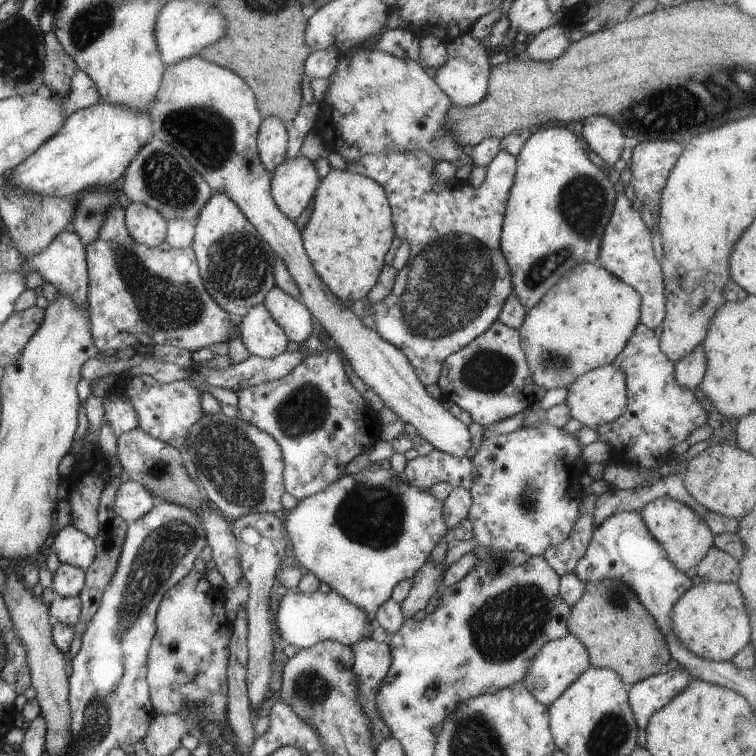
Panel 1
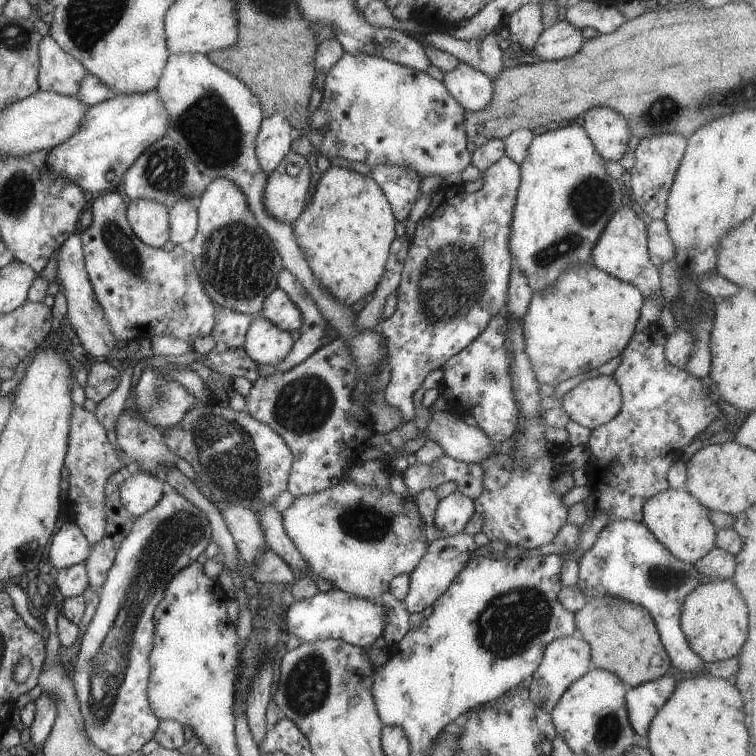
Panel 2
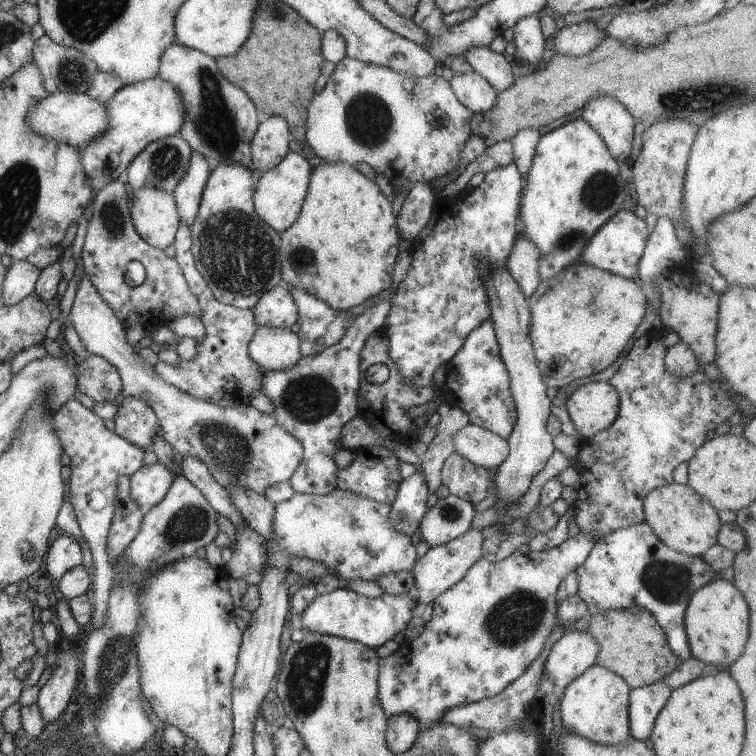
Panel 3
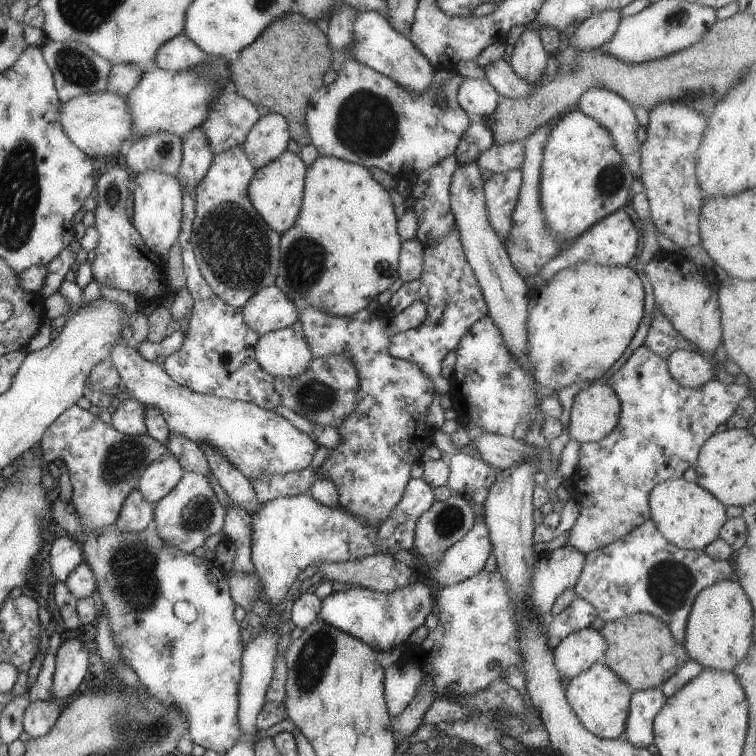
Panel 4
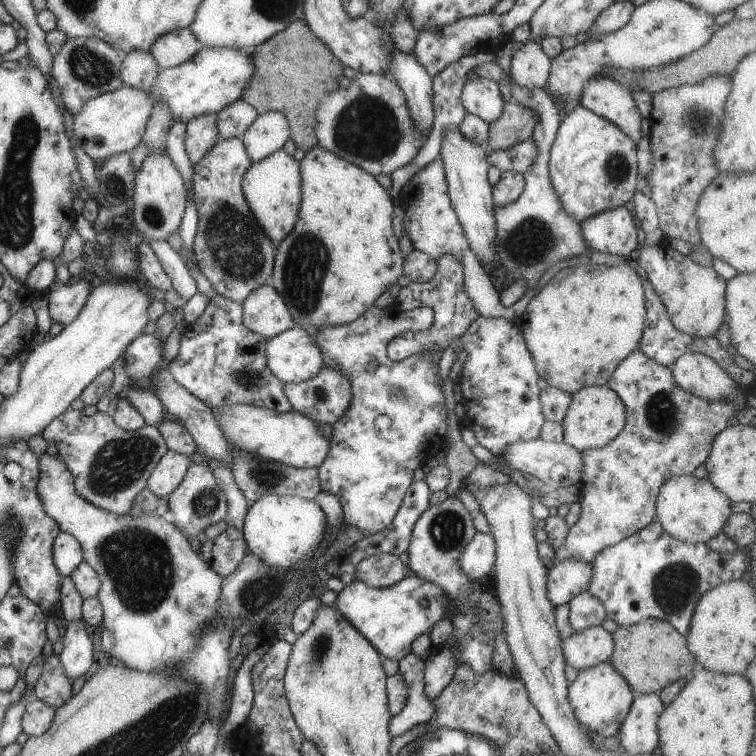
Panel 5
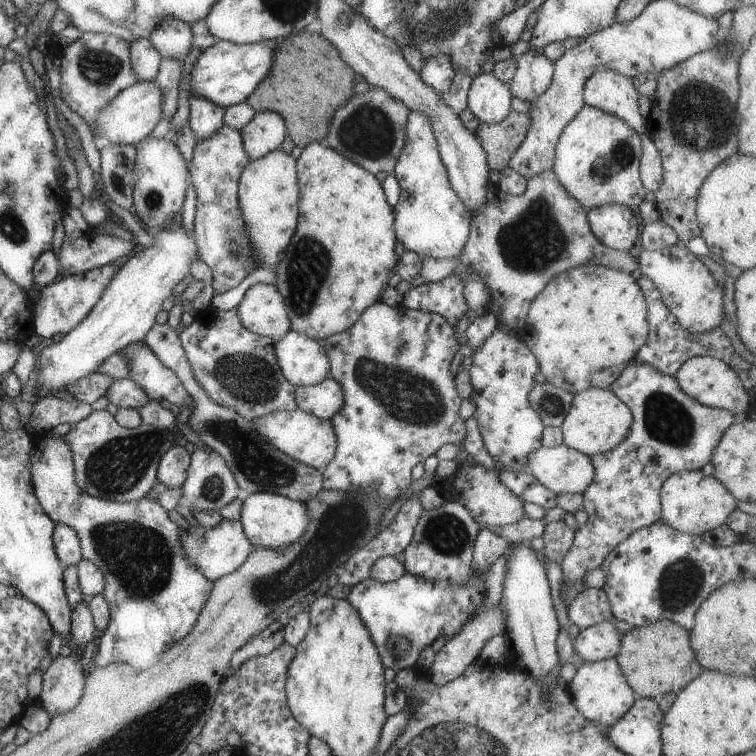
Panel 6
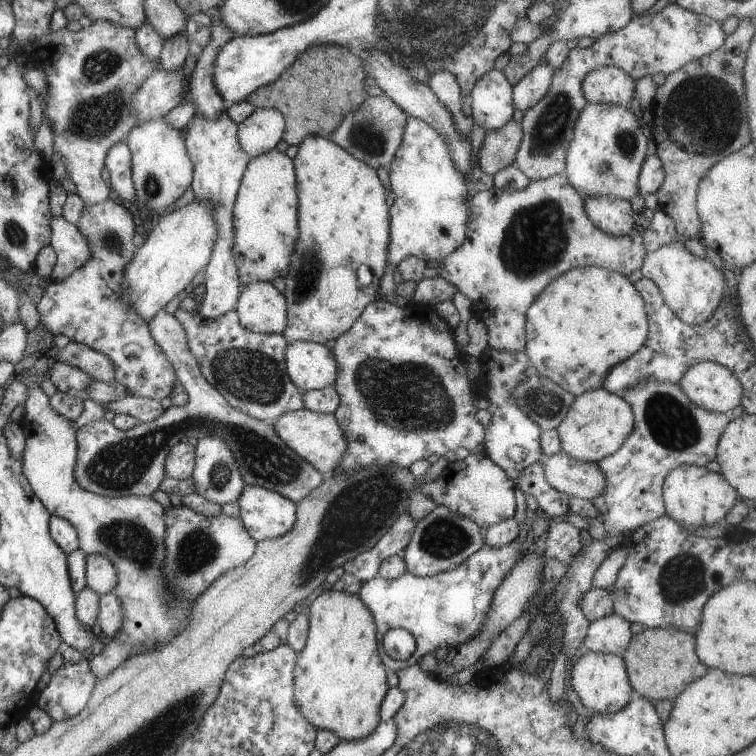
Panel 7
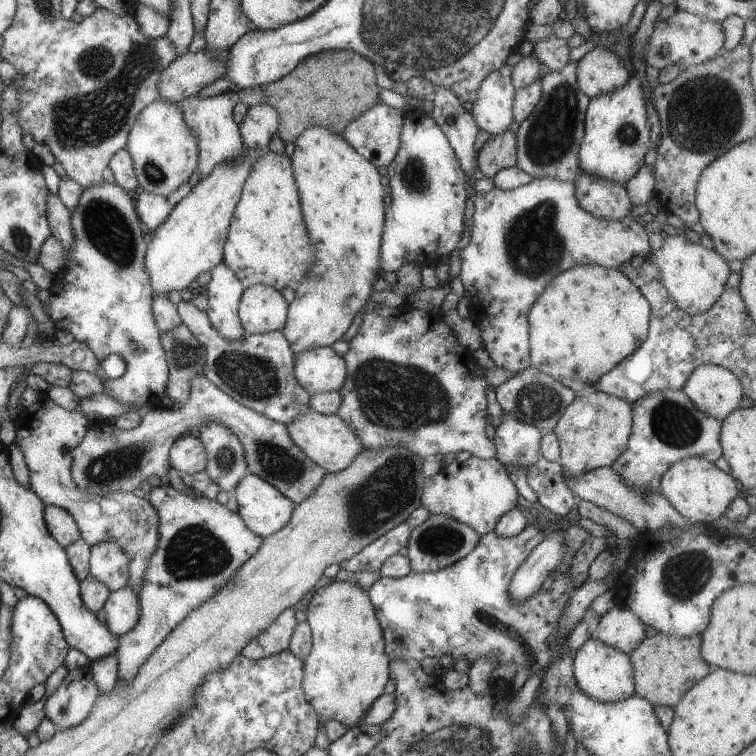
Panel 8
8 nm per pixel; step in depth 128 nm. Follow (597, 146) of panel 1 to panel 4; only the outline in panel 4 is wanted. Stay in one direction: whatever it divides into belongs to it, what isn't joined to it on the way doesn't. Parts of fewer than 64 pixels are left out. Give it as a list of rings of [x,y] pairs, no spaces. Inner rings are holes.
[[[593,88],[582,94],[578,101],[578,108],[586,116],[597,120],[612,135],[615,147],[624,157],[627,166],[631,168],[631,171],[636,177],[640,178],[641,143],[636,137],[639,124],[638,117],[636,117],[637,113],[634,111],[631,102],[610,89]]]

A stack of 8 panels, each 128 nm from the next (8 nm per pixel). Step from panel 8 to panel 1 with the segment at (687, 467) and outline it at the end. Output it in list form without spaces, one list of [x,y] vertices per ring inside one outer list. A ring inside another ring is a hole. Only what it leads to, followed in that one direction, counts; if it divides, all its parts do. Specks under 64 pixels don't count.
[[[671,498],[651,500],[644,506],[641,515],[651,535],[665,548],[667,558],[685,573],[693,573],[695,566],[714,546],[715,534],[698,513],[682,501]]]

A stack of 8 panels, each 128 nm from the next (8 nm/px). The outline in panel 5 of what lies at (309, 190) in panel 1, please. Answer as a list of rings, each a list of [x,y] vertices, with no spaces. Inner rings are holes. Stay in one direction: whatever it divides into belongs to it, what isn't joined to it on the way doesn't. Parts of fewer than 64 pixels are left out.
[[[284,148],[252,163],[242,179],[242,190],[255,217],[262,225],[268,238],[278,246],[292,232],[298,222],[302,202],[302,183],[300,163]]]

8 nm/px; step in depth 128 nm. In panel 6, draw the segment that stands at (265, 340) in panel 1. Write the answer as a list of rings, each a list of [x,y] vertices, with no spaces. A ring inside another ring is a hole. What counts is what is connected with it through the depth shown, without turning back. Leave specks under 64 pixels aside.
[[[290,330],[276,341],[275,351],[283,375],[296,387],[315,385],[330,376],[327,352],[316,339]]]

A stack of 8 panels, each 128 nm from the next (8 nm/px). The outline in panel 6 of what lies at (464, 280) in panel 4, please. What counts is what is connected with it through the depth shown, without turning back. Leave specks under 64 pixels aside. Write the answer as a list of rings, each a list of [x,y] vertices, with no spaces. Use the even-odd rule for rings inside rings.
[[[450,275],[436,284],[427,282],[412,287],[404,296],[406,309],[424,311],[443,316],[452,326],[465,315],[469,306],[463,295],[465,283],[460,277]]]

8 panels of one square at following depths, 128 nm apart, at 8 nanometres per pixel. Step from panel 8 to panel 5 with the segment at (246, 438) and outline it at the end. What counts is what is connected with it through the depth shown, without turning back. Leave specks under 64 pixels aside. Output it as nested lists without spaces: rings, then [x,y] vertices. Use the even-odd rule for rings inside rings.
[[[68,408],[41,435],[56,445],[59,456],[70,469],[76,492],[97,507],[120,516],[130,512],[136,495],[147,488],[154,467],[169,449],[155,426],[146,424],[135,431],[123,431],[112,416],[101,411],[84,415]],[[228,444],[228,448],[233,477],[250,505],[264,495],[288,495],[312,501],[321,491],[319,470],[316,467],[305,469],[286,466],[276,461],[263,459],[254,453],[239,451],[230,447],[230,444]]]

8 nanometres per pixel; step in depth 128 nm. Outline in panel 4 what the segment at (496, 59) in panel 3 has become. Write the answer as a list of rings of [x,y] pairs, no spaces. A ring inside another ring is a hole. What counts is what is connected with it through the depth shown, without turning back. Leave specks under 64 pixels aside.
[[[498,59],[484,66],[485,78],[502,97],[517,99],[533,91],[534,84],[522,80],[506,59]]]

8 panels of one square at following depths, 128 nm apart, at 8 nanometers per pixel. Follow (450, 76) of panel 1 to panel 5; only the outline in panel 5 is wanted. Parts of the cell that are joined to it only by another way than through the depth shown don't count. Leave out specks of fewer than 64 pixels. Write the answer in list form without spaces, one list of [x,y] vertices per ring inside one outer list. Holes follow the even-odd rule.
[[[484,77],[472,78],[463,88],[461,96],[468,113],[482,117],[489,124],[503,113],[502,95],[497,81]]]

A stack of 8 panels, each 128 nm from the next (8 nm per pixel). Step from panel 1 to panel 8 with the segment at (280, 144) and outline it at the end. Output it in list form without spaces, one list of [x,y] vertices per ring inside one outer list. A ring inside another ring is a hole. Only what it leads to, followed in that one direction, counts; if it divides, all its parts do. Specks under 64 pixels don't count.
[[[259,104],[250,107],[239,124],[246,148],[264,153],[268,150],[272,136],[279,134],[280,124],[279,112],[272,105]]]

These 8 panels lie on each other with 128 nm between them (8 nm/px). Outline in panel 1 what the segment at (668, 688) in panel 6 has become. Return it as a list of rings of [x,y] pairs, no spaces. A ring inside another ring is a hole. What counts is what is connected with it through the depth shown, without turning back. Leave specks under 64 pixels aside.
[[[606,579],[585,585],[582,598],[571,606],[567,622],[569,634],[582,641],[589,654],[590,667],[602,667],[617,672],[627,686],[636,684],[673,665],[672,656],[667,647],[664,632],[657,625],[657,620],[639,601],[638,595],[631,586],[621,580]]]

